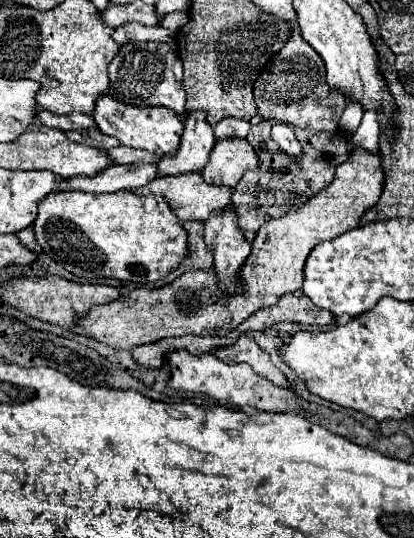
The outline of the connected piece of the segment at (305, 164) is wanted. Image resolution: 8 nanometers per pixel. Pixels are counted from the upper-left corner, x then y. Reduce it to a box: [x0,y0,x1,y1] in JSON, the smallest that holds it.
[231,119,351,231]

